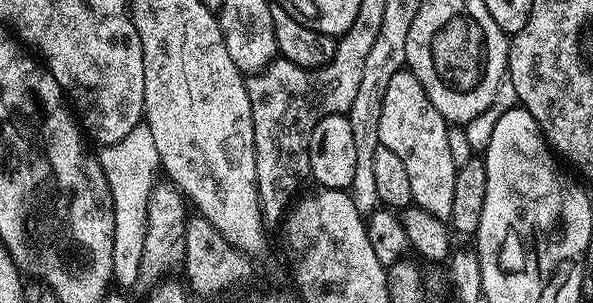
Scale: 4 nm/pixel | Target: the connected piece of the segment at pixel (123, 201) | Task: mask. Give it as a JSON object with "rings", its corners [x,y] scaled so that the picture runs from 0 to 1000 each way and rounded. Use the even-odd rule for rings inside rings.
{"rings":[[[243,399],[233,406],[223,439],[202,452],[202,465],[177,475],[162,515],[174,571],[180,578],[192,667],[194,792],[189,805],[189,888],[199,901],[206,894],[206,842],[231,848],[243,835],[246,667],[253,647],[253,620],[263,601],[260,561],[265,568],[270,551],[263,465],[256,465],[256,426]]]}

